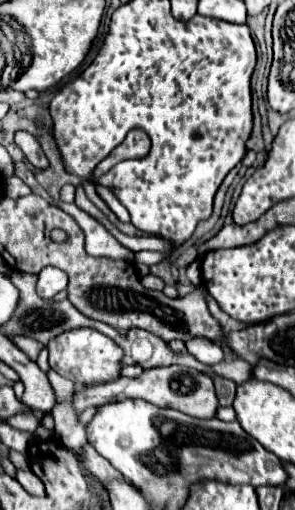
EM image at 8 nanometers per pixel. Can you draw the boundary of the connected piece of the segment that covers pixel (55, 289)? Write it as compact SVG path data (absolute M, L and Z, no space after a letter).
M47 266L41 270L39 282L37 282L37 294L41 294L41 298L51 300L55 294L59 294L65 288L67 288L67 274L63 270L53 266Z

